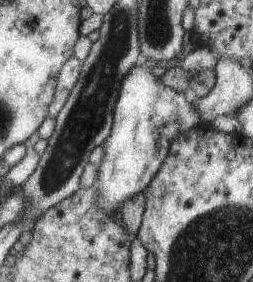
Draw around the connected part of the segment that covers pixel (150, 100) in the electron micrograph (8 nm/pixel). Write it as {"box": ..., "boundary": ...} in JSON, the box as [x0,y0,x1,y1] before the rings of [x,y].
{"box":[97,64,202,215],"boundary":[[[136,64],[122,79],[117,101],[113,108],[113,125],[104,144],[103,161],[99,170],[99,195],[97,203],[109,215],[121,204],[142,193],[150,184],[159,166],[164,162],[169,146],[178,134],[202,125],[198,111],[192,106],[192,95],[175,91],[166,86],[160,78],[144,64]]]}

